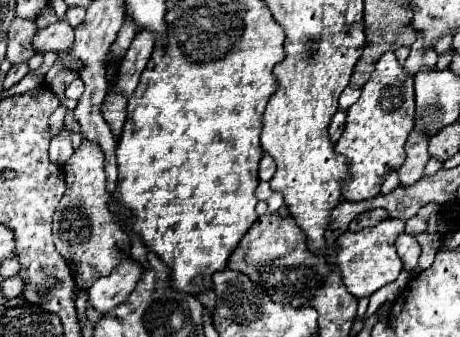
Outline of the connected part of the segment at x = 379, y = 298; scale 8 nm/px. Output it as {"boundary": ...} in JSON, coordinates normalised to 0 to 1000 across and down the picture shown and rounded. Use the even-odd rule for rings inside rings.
{"boundary":[[[876,798],[867,813],[867,822],[854,840],[830,852],[807,875],[791,947],[798,947],[813,932],[833,899],[857,896],[859,887],[863,887],[863,881],[867,881],[867,875],[878,864],[880,849],[885,855],[885,846],[889,846],[889,816],[891,807]]]}

